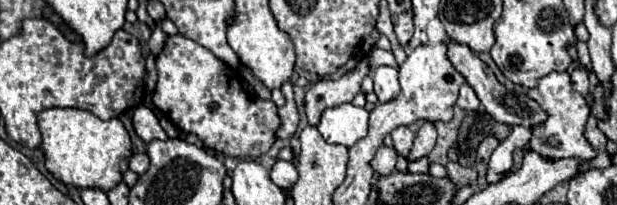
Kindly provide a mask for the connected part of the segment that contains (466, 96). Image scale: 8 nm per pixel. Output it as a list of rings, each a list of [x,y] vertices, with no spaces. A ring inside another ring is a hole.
[[[463,84],[461,92],[459,92],[459,98],[457,98],[457,106],[463,108],[463,110],[477,110],[479,108],[479,98],[475,96],[473,88],[469,84]]]

